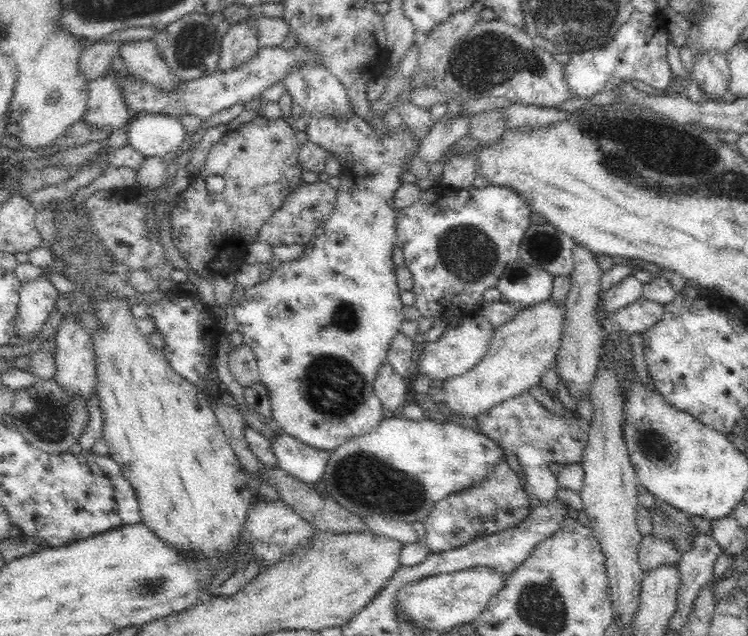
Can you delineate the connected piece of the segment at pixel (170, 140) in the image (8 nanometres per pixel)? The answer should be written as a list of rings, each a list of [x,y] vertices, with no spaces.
[[[142,113],[130,126],[129,144],[144,157],[178,153],[186,142],[186,130],[170,115]]]

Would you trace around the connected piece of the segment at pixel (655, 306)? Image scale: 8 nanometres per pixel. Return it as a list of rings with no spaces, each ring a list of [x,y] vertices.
[[[644,297],[632,302],[628,306],[615,310],[603,322],[606,334],[623,332],[623,334],[642,333],[652,328],[664,314],[664,305],[646,300]]]

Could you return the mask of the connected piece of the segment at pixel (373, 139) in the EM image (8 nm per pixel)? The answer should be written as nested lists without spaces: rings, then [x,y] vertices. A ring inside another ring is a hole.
[[[319,114],[310,116],[309,122],[307,130],[308,141],[324,148],[327,152],[338,153],[345,158],[345,164],[342,165],[342,170],[339,174],[341,186],[337,190],[334,210],[332,210],[328,222],[324,224],[324,235],[312,238],[307,245],[308,249],[304,251],[304,254],[299,259],[281,262],[273,270],[268,280],[262,280],[242,291],[237,303],[233,306],[233,311],[237,322],[237,330],[244,339],[243,344],[252,349],[256,356],[256,361],[258,362],[258,383],[261,383],[268,391],[270,407],[272,407],[270,414],[270,417],[273,419],[272,422],[277,424],[281,432],[299,440],[302,444],[311,446],[314,450],[330,452],[347,440],[366,434],[384,420],[382,404],[373,390],[374,382],[380,368],[387,362],[387,355],[390,351],[392,340],[400,332],[402,322],[404,322],[404,313],[402,313],[404,305],[400,301],[400,289],[395,281],[394,269],[396,266],[392,260],[392,251],[396,242],[396,209],[391,207],[391,200],[397,186],[401,184],[398,174],[405,170],[407,160],[412,153],[417,152],[421,142],[412,141],[410,136],[407,135],[405,126],[402,126],[396,134],[392,134],[392,137],[384,129],[384,135],[379,139],[375,128],[371,128],[365,120],[354,114],[352,114],[352,118],[348,118],[342,124],[335,118],[319,116]]]

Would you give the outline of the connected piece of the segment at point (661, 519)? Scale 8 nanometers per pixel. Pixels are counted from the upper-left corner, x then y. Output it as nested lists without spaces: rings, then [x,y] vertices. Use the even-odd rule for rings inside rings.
[[[658,501],[658,512],[645,512],[645,520],[654,526],[654,535],[658,537],[676,537],[682,554],[689,547],[689,534],[696,529],[686,518],[688,514],[670,506],[666,502]]]

